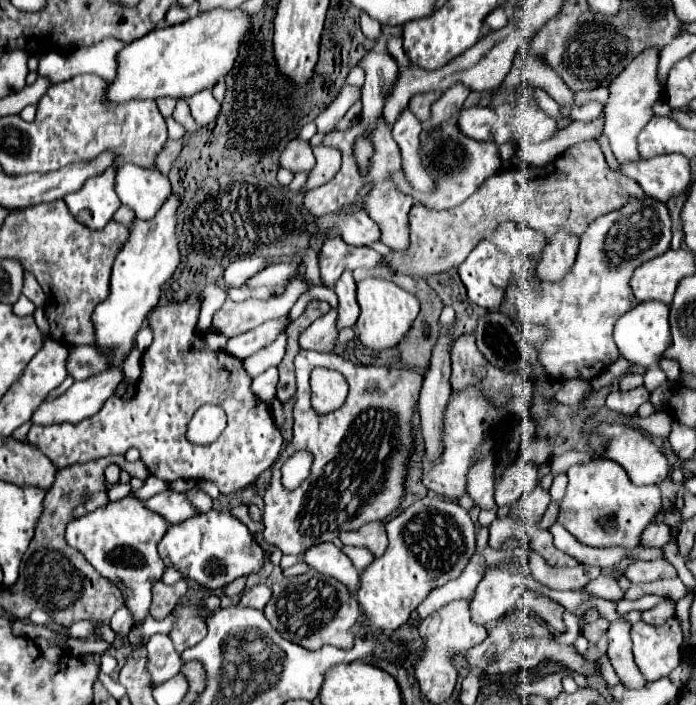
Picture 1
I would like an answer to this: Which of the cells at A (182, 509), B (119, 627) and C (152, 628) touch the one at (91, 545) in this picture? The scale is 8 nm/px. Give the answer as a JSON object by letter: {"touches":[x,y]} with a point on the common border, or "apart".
{"A":{"touches":[155,512]},"B":{"touches":[130,615]},"C":{"touches":[142,622]}}

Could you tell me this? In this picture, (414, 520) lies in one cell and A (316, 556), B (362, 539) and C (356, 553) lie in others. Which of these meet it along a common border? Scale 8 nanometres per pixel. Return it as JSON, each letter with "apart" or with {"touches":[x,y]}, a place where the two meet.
{"A":{"touches":[356,587]},"B":{"touches":[387,541]},"C":{"touches":[368,564]}}

